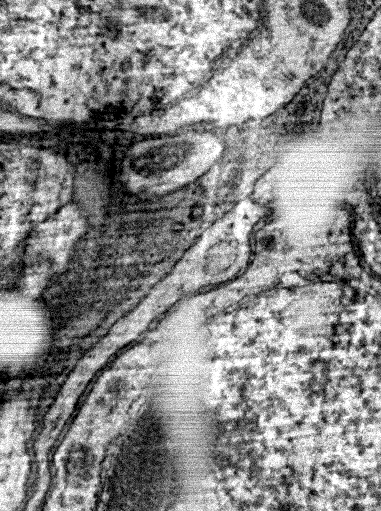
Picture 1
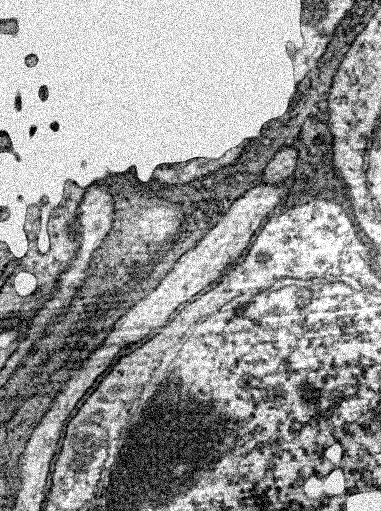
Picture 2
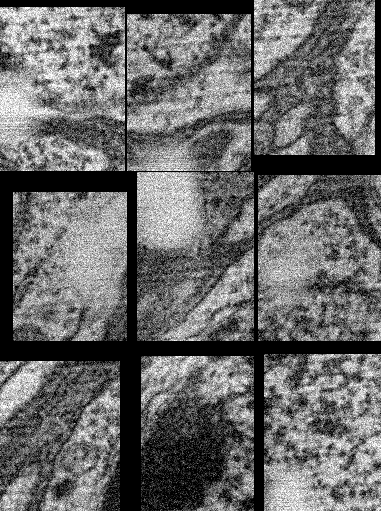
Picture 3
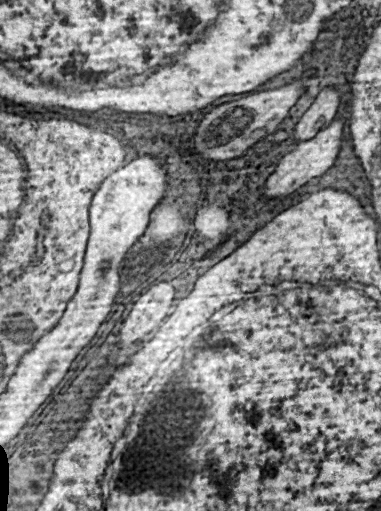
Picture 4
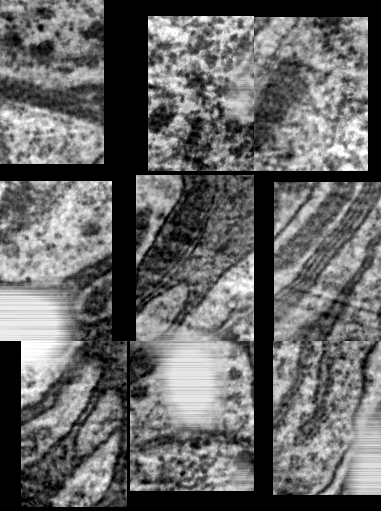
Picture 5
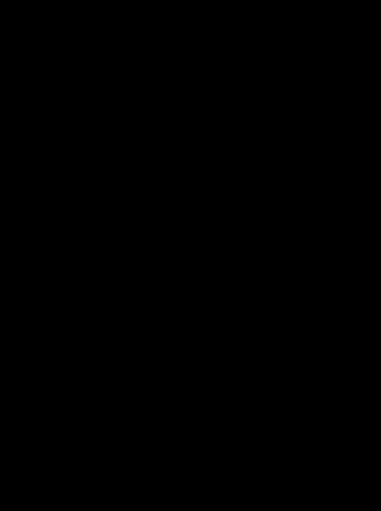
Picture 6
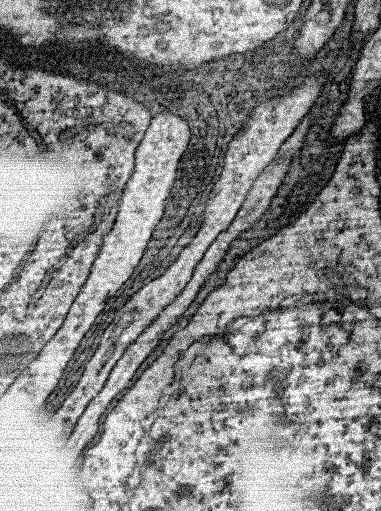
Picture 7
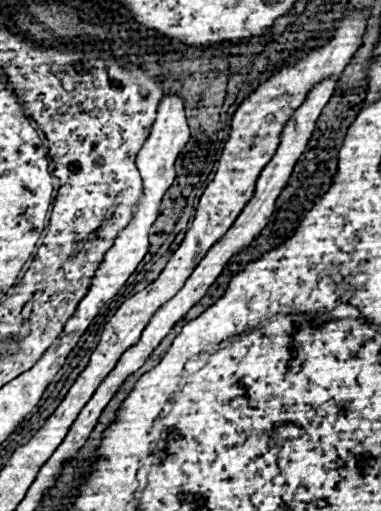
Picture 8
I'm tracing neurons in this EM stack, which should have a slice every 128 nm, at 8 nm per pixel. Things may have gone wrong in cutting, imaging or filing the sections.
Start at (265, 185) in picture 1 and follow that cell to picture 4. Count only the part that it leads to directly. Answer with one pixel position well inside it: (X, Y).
(325, 109)

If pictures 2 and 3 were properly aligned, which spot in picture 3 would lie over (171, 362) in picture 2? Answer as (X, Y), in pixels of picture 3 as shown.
(184, 377)

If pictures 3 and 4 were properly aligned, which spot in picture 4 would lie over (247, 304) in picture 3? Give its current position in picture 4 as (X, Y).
(238, 303)

